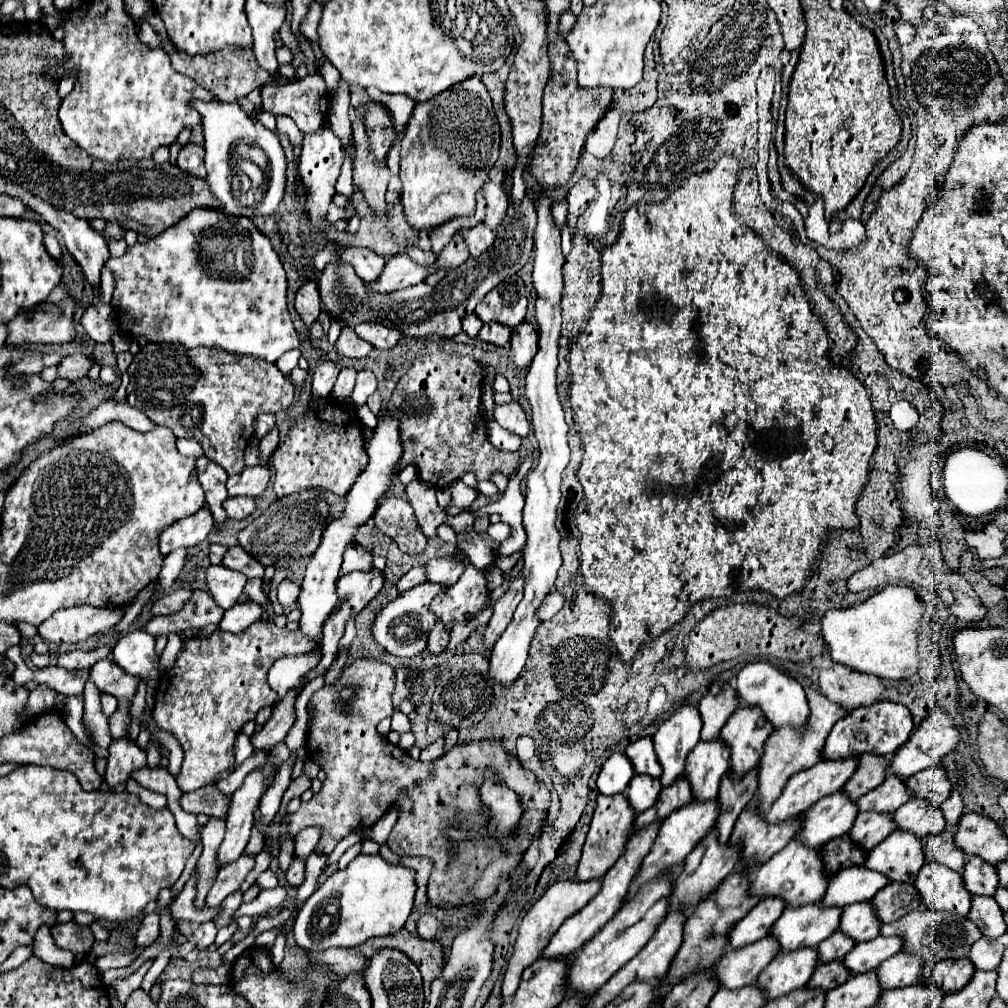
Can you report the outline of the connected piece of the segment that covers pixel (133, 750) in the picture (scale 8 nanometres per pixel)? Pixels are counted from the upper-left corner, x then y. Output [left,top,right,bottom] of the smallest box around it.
[105,738,147,786]

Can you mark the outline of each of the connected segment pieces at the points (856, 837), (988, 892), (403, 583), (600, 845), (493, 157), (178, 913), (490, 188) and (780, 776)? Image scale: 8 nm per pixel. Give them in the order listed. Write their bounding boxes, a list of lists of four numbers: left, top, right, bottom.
[[849,812,895,850],[965,856,999,896],[397,566,427,592],[577,794,635,880],[399,76,499,234],[171,872,220,924],[483,182,507,230],[757,688,849,812]]

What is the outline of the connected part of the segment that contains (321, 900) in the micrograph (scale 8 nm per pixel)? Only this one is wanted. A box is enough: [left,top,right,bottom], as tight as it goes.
[293,854,415,950]

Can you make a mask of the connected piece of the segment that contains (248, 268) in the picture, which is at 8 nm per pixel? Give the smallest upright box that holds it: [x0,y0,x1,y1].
[107,208,299,362]

